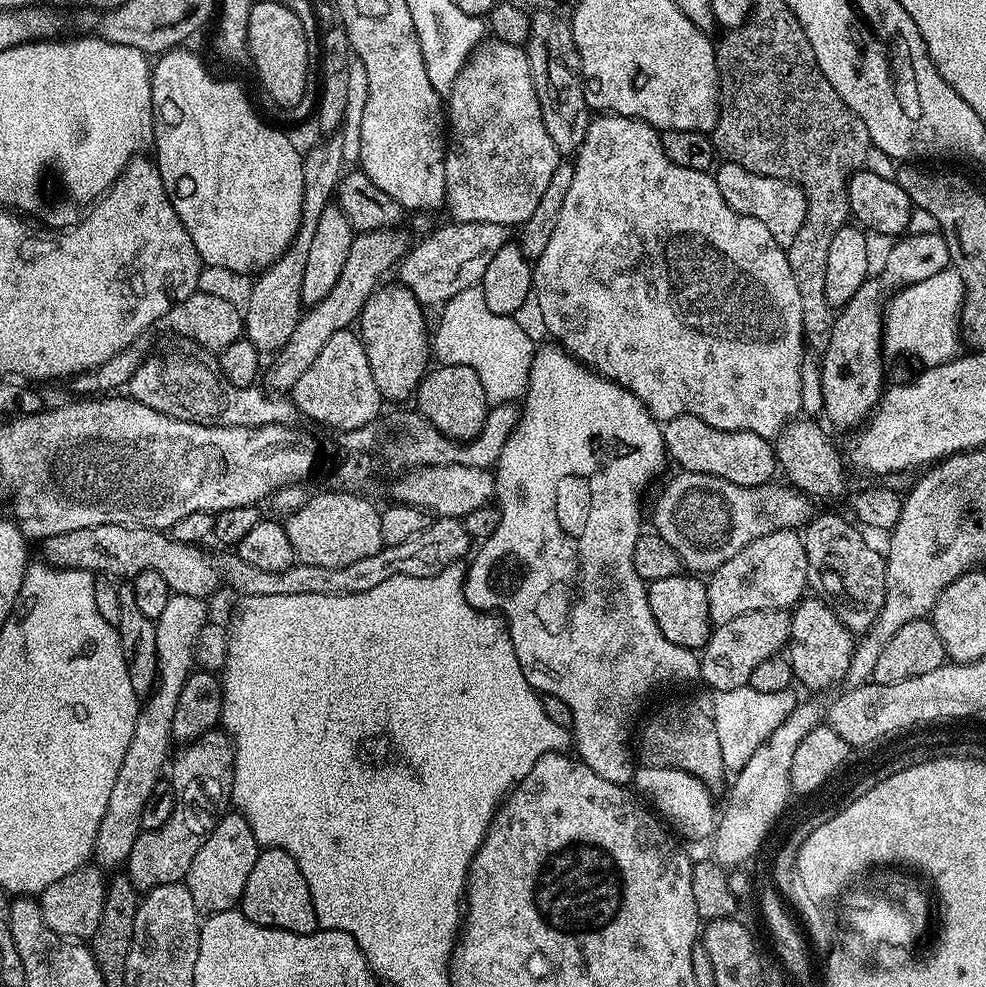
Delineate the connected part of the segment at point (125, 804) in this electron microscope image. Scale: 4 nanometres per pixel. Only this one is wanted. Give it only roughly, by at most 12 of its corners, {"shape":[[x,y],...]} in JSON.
{"shape":[[173,595],[156,619],[155,688],[124,748],[92,841],[101,869],[127,865],[142,809],[165,775],[178,694],[208,620]]}

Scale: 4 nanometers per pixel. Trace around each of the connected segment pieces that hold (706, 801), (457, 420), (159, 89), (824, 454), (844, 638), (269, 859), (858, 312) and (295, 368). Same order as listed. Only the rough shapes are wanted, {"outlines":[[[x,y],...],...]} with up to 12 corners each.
{"outlines":[[[640,766],[634,788],[688,840],[706,839],[718,804],[700,777]],[[440,364],[414,404],[442,434],[476,437],[490,411],[470,366]],[[192,52],[152,68],[154,163],[201,261],[290,246],[303,155]],[[812,418],[775,437],[787,483],[809,498],[844,492],[845,461]],[[831,604],[791,609],[786,659],[820,692],[850,670],[854,634]],[[281,848],[261,851],[238,908],[303,936],[318,928],[310,886]],[[908,234],[839,309],[822,353],[823,415],[855,430],[885,391],[886,297],[951,265]],[[357,233],[341,277],[311,305],[264,374],[289,393],[334,334],[349,329],[410,239]]]}

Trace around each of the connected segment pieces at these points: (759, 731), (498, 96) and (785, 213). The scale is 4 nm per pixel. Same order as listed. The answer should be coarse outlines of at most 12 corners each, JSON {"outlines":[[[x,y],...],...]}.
{"outlines":[[[745,686],[710,711],[729,773],[740,772],[798,703]],[[521,45],[446,96],[446,208],[525,224],[560,151]],[[727,162],[714,175],[726,206],[758,218],[786,250],[808,199],[797,184]]]}

